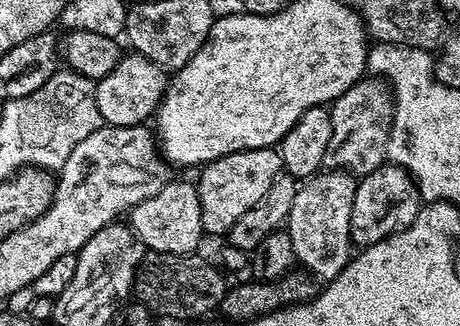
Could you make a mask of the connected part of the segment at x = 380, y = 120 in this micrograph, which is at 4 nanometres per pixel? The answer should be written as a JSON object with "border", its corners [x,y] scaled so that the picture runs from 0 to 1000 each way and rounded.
{"border":[[[785,242],[717,322],[717,451],[702,500],[707,521],[746,521],[776,546],[837,503],[843,479],[843,405],[852,387],[857,313],[852,276],[833,242]]]}

